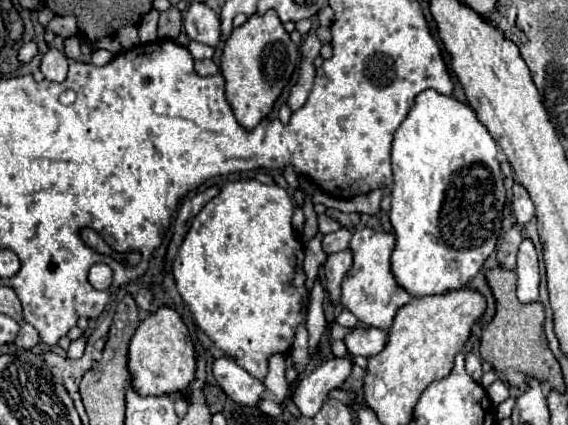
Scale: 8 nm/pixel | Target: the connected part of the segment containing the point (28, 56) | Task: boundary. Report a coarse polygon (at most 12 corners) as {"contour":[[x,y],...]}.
{"contour":[[34,42],[16,52],[18,62],[30,62],[38,52]]}

